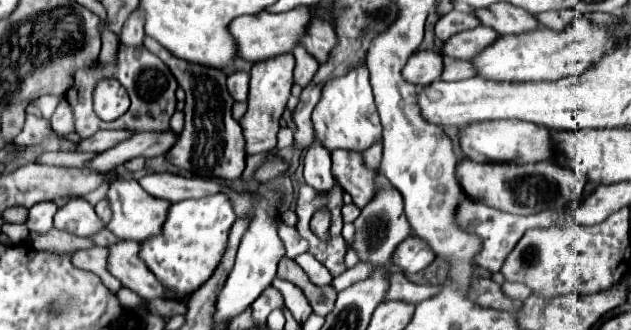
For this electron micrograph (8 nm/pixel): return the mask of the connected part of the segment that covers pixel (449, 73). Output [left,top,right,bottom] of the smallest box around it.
[440,57,476,81]

